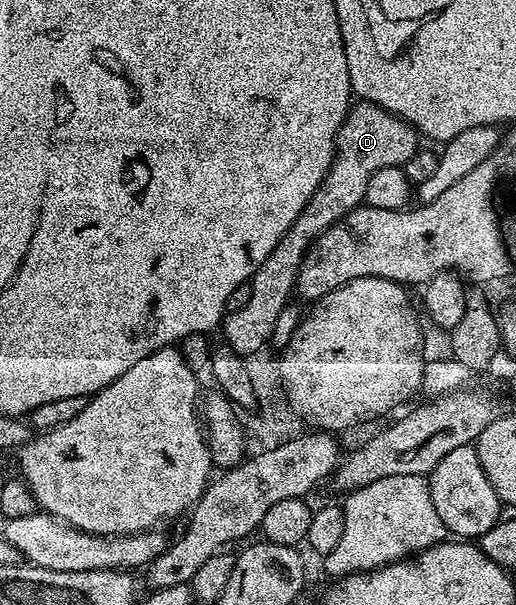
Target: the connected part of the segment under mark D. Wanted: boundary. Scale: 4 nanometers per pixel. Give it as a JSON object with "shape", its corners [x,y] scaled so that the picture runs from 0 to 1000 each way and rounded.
{"shape":[[[698,167],[674,179],[667,205],[651,221],[651,258],[643,261],[624,306],[616,306],[609,326],[593,332],[593,345],[578,352],[570,372],[554,379],[547,398],[531,405],[523,425],[500,438],[484,463],[488,483],[481,502],[459,514],[442,514],[430,529],[432,565],[453,585],[479,590],[510,582],[521,572],[531,550],[531,531],[539,531],[547,511],[568,493],[581,440],[612,393],[707,334],[711,301],[725,286],[748,274],[781,278],[783,269],[802,260],[816,236],[806,212],[733,174]]]}

